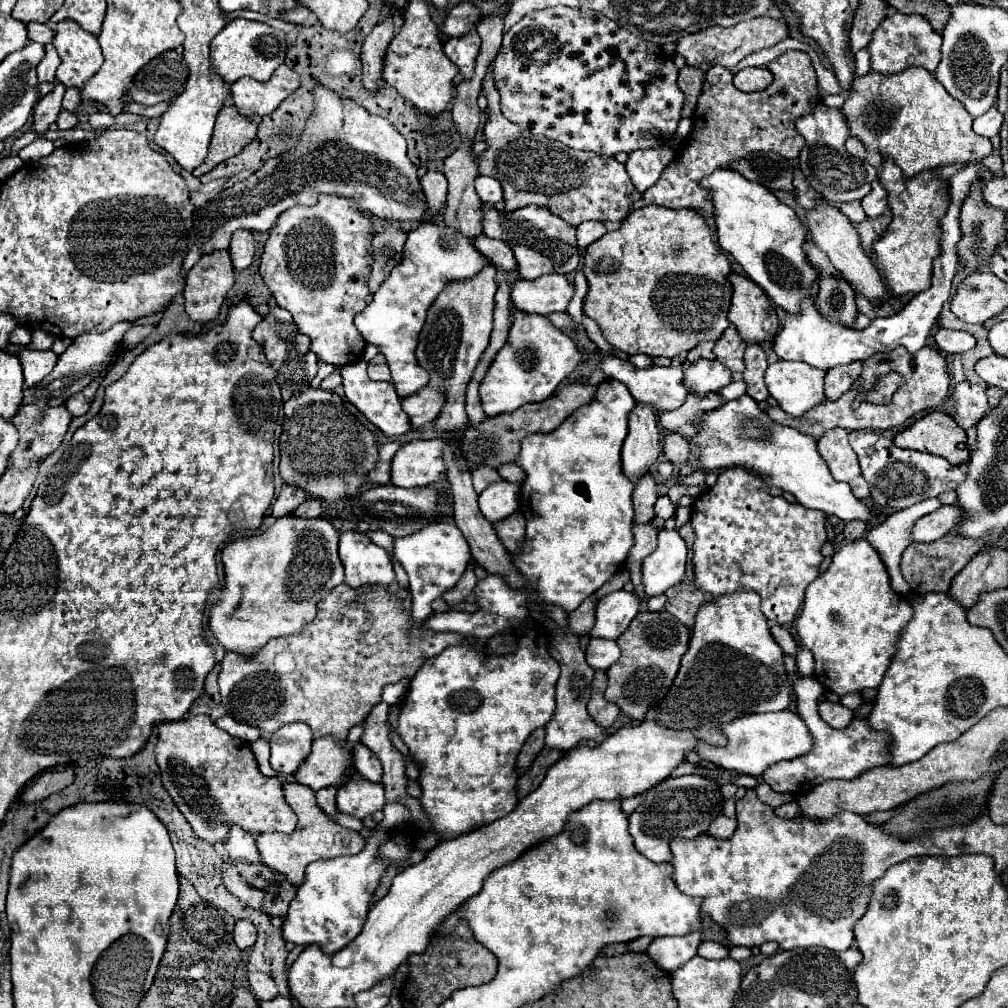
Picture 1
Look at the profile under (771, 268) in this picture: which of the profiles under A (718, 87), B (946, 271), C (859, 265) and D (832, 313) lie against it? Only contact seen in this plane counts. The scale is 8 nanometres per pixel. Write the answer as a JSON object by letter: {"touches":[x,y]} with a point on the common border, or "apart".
{"A":{"touches":[709,189]},"B":{"touches":[800,308]},"C":{"touches":[806,229]},"D":{"touches":[818,288]}}

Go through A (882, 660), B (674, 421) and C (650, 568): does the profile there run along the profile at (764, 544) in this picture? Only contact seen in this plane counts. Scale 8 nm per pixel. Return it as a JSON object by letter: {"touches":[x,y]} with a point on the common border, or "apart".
{"A":{"touches":[804,596]},"B":"apart","C":{"touches":[690,554]}}

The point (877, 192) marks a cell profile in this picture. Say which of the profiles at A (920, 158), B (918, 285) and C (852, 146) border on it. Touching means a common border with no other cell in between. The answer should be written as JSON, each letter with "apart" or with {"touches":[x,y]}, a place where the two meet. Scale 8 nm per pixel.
{"A":"apart","B":{"touches":[885,190]},"C":"apart"}

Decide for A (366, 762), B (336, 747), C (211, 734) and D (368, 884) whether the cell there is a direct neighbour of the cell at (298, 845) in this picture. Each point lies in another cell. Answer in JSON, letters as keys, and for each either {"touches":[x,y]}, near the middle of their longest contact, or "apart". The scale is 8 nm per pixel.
{"A":"apart","B":{"touches":[303,784]},"C":{"touches":[291,810]},"D":{"touches":[327,859]}}

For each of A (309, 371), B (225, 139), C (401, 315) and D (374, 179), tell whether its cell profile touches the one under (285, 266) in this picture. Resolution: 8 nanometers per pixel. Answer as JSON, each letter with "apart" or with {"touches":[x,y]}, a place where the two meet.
{"A":{"touches":[309,340]},"B":"apart","C":{"touches":[355,323]},"D":{"touches":[317,202]}}

